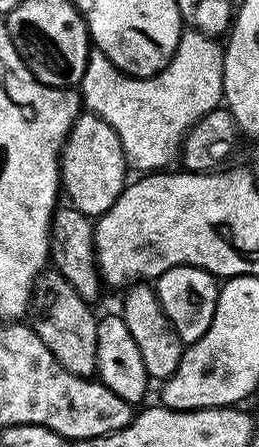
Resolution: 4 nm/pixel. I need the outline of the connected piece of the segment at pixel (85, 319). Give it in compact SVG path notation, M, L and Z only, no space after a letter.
M44 270L39 273L31 291L31 307L29 309L29 326L49 346L49 354L69 374L86 376L96 375L97 366L97 326L99 320L91 313L92 305L65 282L61 273L54 270Z

